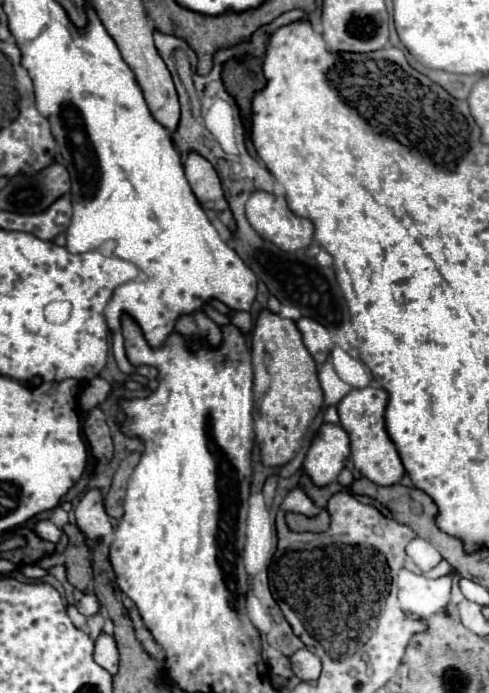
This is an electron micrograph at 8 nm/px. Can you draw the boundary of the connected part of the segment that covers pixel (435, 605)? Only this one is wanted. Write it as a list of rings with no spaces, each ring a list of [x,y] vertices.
[[[399,570],[399,604],[401,608],[413,616],[429,620],[437,612],[441,612],[451,598],[451,584],[455,578],[455,570],[433,580],[433,578],[415,578],[409,570]]]

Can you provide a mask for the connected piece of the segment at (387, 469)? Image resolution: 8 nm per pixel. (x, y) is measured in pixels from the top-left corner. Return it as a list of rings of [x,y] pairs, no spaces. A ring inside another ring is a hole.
[[[367,386],[361,390],[351,390],[341,402],[341,426],[351,436],[351,458],[355,468],[379,486],[391,486],[401,482],[405,468],[401,464],[399,452],[385,432],[385,408],[389,404],[389,394],[379,386]]]

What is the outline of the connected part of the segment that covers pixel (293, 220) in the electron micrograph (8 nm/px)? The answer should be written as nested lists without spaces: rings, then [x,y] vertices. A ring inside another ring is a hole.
[[[269,192],[251,194],[251,198],[247,200],[247,220],[263,238],[267,238],[269,242],[273,242],[275,246],[279,246],[285,252],[297,252],[297,250],[307,248],[315,234],[315,226],[309,218],[301,218],[301,216],[293,214],[283,196],[277,198]]]

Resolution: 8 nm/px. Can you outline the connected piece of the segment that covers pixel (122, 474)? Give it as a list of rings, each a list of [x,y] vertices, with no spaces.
[[[133,452],[129,454],[117,468],[115,476],[113,476],[113,484],[111,484],[111,490],[109,494],[105,496],[105,508],[107,508],[107,514],[113,516],[113,518],[121,518],[123,516],[123,500],[125,500],[127,490],[127,480],[133,472],[133,468],[137,466],[141,454],[139,452]]]

